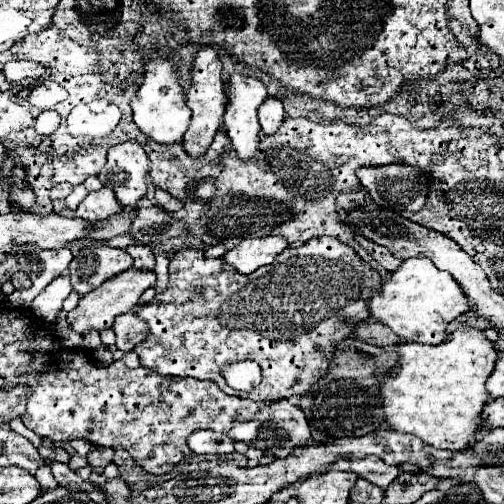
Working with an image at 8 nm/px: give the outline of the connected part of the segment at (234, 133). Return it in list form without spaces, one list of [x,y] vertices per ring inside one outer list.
[[[233,74],[225,86],[229,106],[225,106],[223,124],[237,154],[245,160],[257,154],[261,126],[257,122],[257,108],[267,98],[265,84],[247,74]]]

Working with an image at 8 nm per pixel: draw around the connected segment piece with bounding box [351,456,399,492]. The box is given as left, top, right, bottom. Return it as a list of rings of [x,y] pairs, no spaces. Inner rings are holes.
[[[365,458],[365,460],[353,460],[351,462],[351,472],[357,472],[357,476],[373,482],[375,486],[385,488],[399,476],[399,468],[397,466],[387,466],[385,462],[381,462],[381,458]]]

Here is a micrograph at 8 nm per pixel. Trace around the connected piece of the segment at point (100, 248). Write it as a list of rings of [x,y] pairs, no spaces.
[[[103,242],[79,250],[69,264],[73,290],[81,296],[99,288],[105,280],[133,266],[133,258],[121,248],[111,248]]]

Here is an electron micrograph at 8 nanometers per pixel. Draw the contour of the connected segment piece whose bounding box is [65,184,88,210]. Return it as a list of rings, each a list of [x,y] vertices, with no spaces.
[[[83,184],[77,185],[71,194],[65,199],[65,203],[71,210],[76,210],[80,202],[87,196],[88,191]]]

